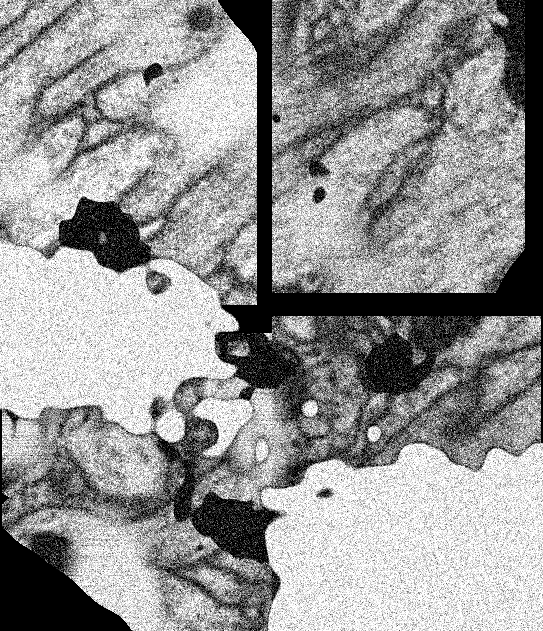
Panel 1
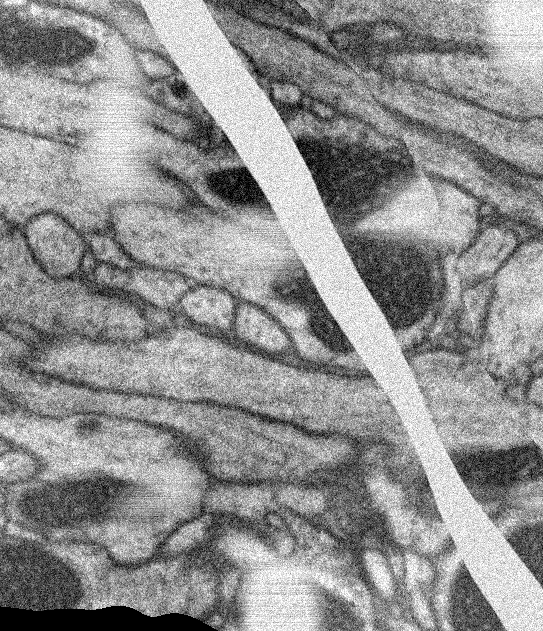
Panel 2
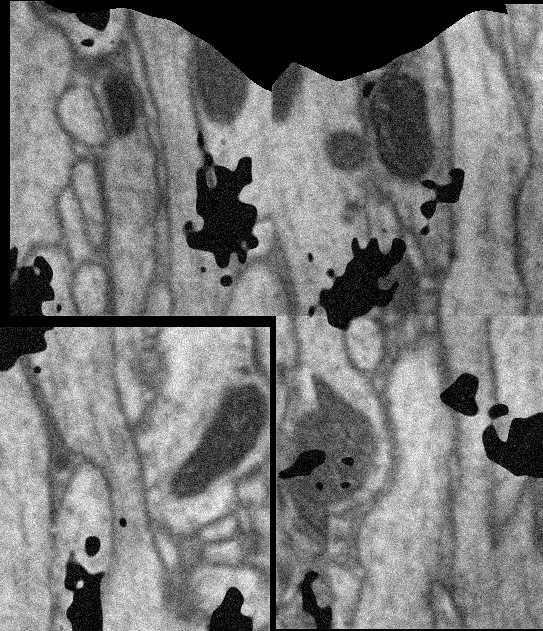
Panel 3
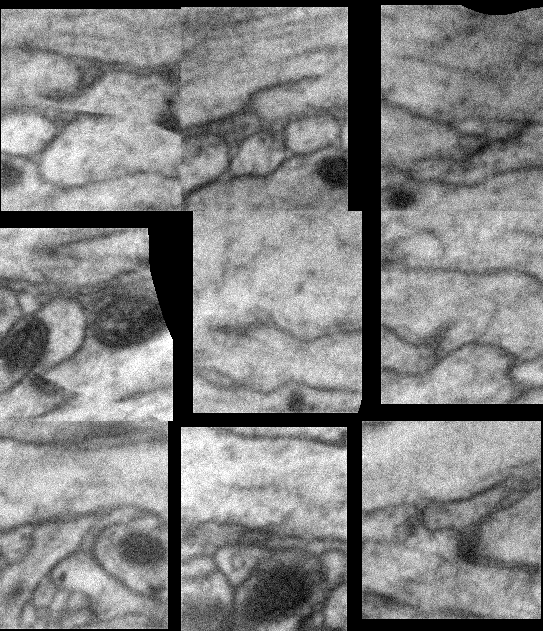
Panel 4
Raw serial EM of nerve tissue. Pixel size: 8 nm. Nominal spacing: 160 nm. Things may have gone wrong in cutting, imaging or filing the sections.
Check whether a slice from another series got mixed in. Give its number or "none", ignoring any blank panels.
none

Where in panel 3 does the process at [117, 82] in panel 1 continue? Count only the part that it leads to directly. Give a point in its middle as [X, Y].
[76, 108]

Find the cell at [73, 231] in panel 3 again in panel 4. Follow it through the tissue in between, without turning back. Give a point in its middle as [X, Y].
[258, 157]

